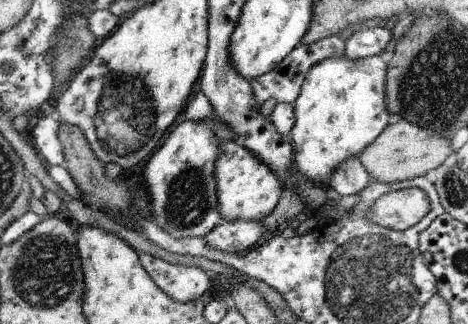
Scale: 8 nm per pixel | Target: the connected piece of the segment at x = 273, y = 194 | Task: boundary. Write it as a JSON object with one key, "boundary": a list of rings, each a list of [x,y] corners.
{"boundary":[[[234,140],[221,144],[220,158],[216,162],[218,210],[227,221],[263,221],[276,208],[284,185],[260,157]]]}

